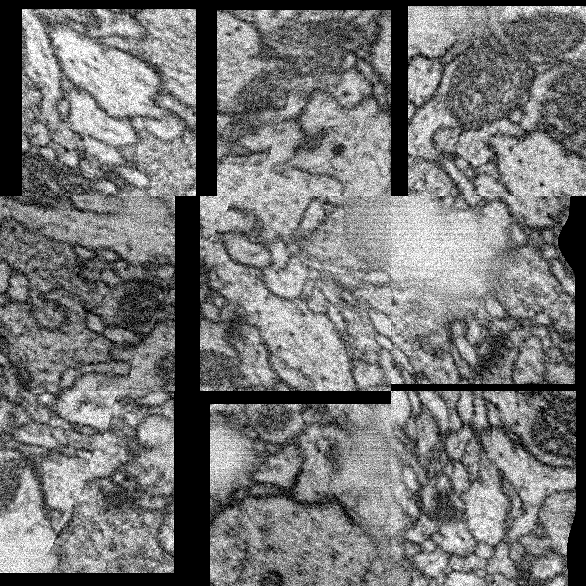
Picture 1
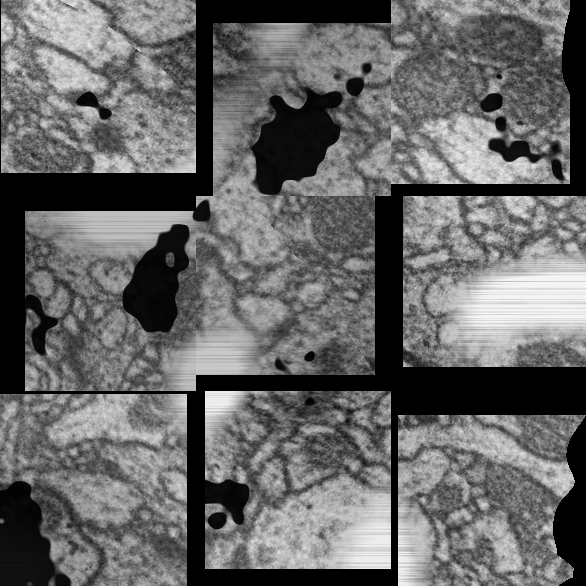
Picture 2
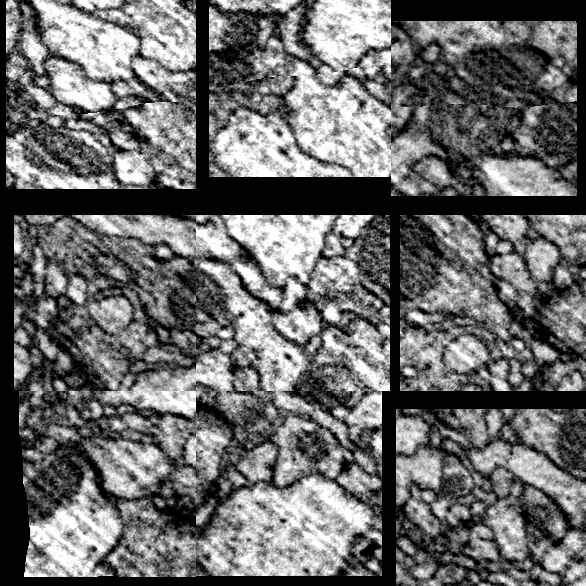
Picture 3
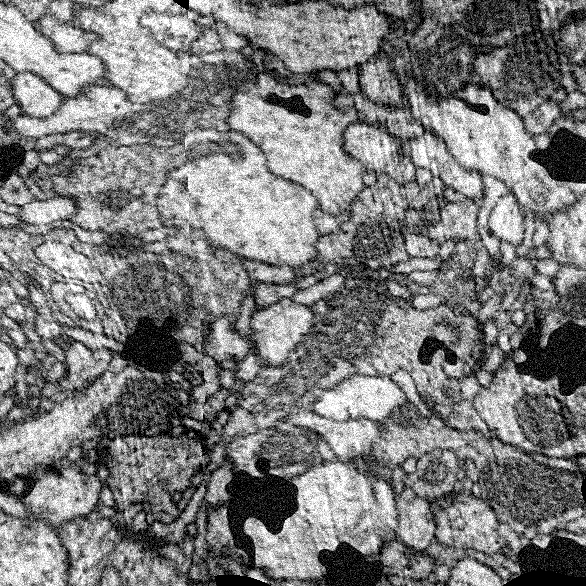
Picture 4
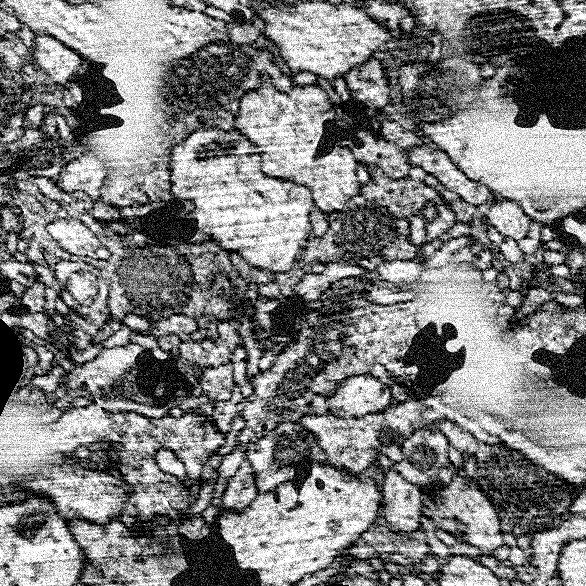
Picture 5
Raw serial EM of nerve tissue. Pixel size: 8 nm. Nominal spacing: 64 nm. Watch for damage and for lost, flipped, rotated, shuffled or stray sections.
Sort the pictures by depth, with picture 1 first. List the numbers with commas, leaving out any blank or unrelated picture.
1, 3, 2, 5, 4

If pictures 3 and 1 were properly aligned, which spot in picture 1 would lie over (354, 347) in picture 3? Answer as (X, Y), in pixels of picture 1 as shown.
(343, 305)

